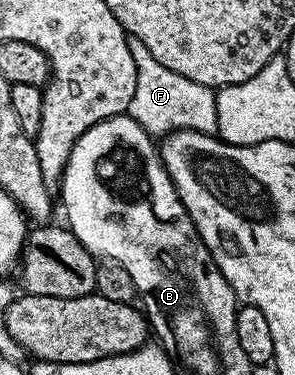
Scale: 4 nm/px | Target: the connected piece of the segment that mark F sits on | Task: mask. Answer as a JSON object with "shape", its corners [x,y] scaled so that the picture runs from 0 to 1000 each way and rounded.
{"shape":[[[437,99],[434,125],[441,128],[441,149],[454,149],[454,181],[461,184],[461,232],[454,235],[454,256],[434,280],[434,304],[458,325],[481,331],[481,341],[519,363],[583,357],[597,347],[732,357],[739,288],[722,232],[671,224],[631,203],[603,203],[603,192],[576,192],[576,181],[563,181],[563,171],[536,171],[536,160],[522,160],[522,149],[508,149],[508,136],[495,131],[495,117],[481,117],[481,107]]]}

